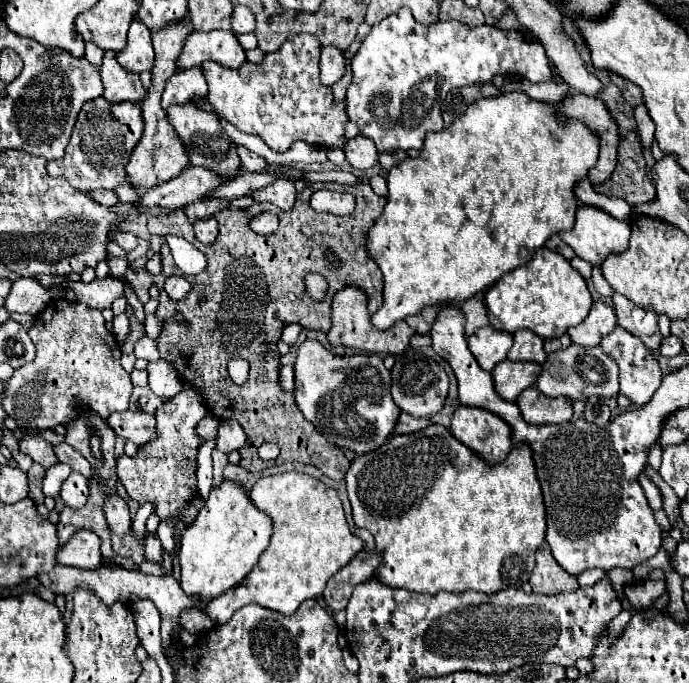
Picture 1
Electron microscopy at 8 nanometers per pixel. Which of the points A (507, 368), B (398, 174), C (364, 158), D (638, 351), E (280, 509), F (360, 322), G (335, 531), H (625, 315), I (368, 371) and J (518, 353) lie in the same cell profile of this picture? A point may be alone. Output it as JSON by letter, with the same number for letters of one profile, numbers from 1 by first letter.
{"A":1,"B":2,"C":3,"D":4,"E":5,"F":6,"G":5,"H":7,"I":8,"J":9}

